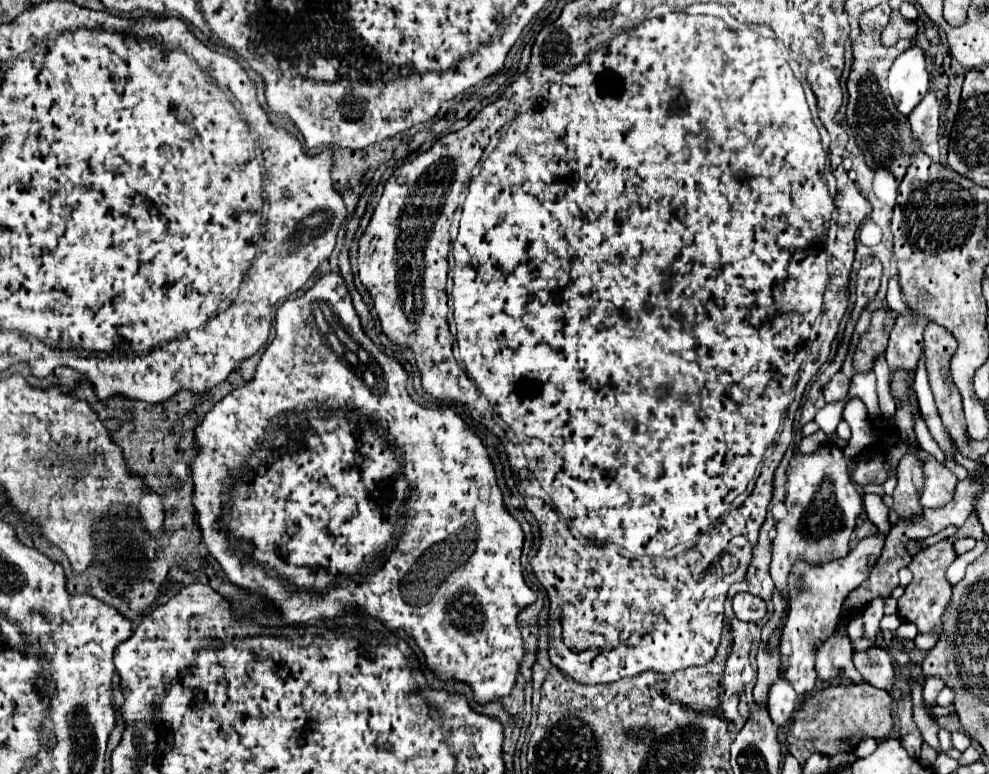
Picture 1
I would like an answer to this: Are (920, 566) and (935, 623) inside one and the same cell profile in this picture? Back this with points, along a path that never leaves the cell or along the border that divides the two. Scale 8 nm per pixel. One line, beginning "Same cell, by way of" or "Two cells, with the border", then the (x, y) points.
Same cell, by way of (924, 582), (927, 613)

